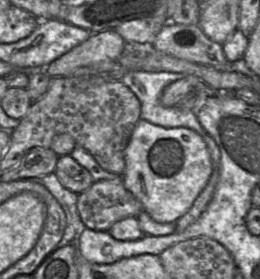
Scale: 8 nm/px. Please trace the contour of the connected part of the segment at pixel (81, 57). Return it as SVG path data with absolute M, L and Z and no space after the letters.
M109 29L91 36L45 67L52 77L72 76L75 70L99 63L117 62L124 49L124 39Z

